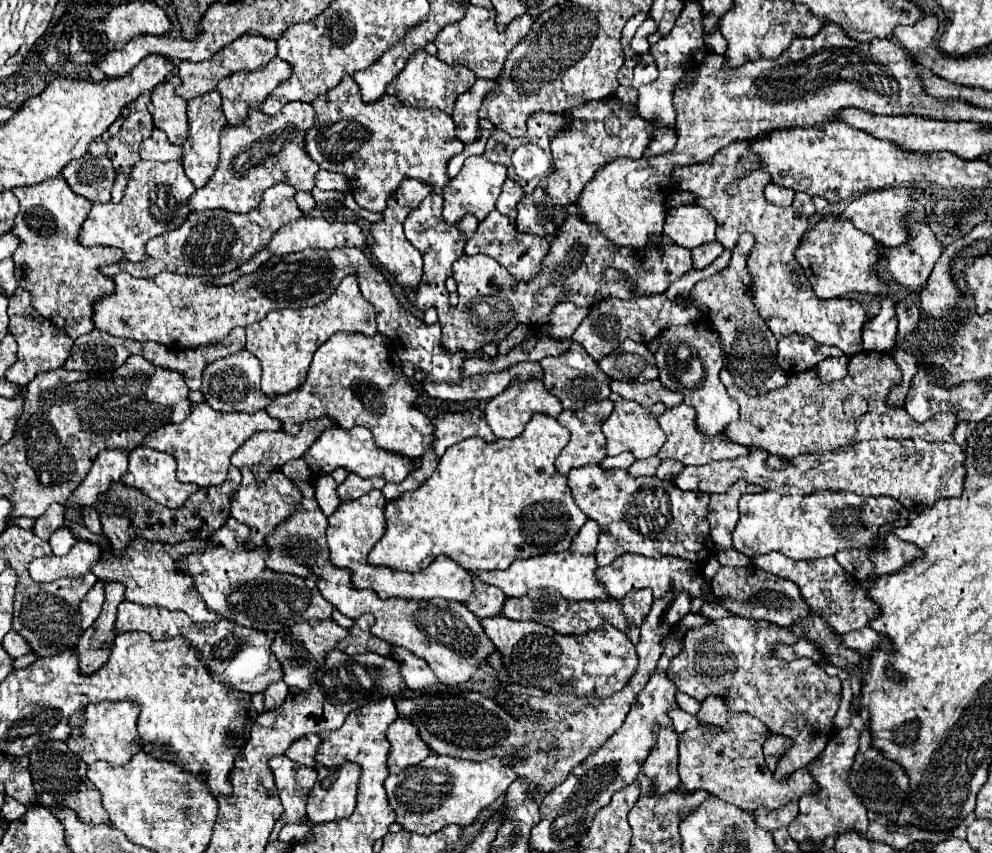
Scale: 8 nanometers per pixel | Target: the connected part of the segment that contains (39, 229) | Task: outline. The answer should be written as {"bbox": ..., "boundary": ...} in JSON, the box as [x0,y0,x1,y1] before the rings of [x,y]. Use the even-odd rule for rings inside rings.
{"bbox":[13,177,121,339],"boundary":[[[63,177],[19,187],[13,189],[13,193],[21,203],[13,227],[15,237],[21,241],[19,249],[13,253],[19,287],[29,291],[31,305],[55,327],[65,329],[71,339],[91,333],[93,301],[113,291],[113,281],[101,275],[99,267],[103,263],[121,261],[121,251],[109,247],[83,247],[77,241],[77,233],[89,215],[91,203],[77,193],[71,193],[71,187]]]}

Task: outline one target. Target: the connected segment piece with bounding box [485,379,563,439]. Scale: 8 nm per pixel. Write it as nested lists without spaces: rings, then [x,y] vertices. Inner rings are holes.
[[[531,379],[531,381],[525,381],[525,383],[523,381],[511,381],[511,385],[503,393],[499,393],[499,397],[495,397],[487,403],[485,419],[491,427],[491,431],[495,433],[495,437],[513,439],[513,437],[521,435],[523,427],[527,425],[527,421],[531,419],[533,413],[545,413],[545,415],[557,417],[561,411],[563,411],[561,401],[543,387],[541,379]]]

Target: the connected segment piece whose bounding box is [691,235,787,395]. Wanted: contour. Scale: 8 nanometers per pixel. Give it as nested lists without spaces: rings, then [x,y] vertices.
[[[751,235],[739,237],[727,269],[699,281],[691,291],[691,299],[707,305],[711,321],[721,337],[721,345],[727,357],[727,369],[733,375],[735,383],[749,395],[761,395],[785,385],[787,375],[777,365],[777,339],[771,329],[767,329],[765,321],[759,317],[753,305],[753,283],[747,271],[747,255],[753,245],[755,241]]]

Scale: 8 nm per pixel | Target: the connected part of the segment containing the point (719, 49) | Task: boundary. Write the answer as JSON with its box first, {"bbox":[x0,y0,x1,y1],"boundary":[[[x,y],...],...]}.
{"bbox":[705,29,727,55],"boundary":[[[715,29],[715,33],[705,33],[705,45],[707,45],[707,49],[709,51],[713,51],[713,53],[719,53],[719,55],[723,55],[725,53],[725,49],[727,49],[727,41],[721,37],[721,33]]]}

